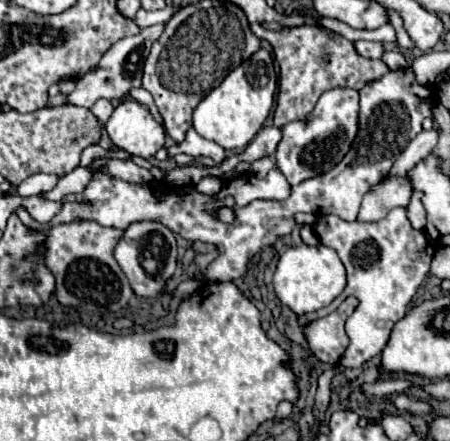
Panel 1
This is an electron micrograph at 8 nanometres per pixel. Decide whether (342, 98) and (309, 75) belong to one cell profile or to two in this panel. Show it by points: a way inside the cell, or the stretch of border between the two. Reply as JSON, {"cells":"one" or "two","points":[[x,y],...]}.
{"cells":"two","points":[[281,128],[293,121],[305,120],[306,116],[313,112],[319,97],[331,89],[353,88],[359,92]]}

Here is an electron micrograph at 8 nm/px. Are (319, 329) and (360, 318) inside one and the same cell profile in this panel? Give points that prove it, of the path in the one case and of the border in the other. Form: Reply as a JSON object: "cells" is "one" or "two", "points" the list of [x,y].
{"cells":"two","points":[[357,299],[355,310],[345,321],[345,331],[347,332],[347,337],[349,337],[349,342]]}

